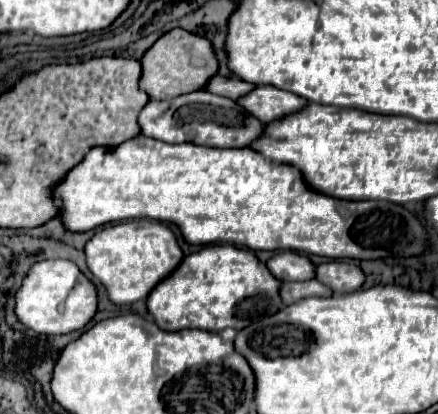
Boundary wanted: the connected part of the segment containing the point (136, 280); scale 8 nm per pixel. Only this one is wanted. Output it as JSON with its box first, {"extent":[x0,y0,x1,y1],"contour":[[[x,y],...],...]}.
{"extent":[84,220,182,304],"contour":[[[130,220],[104,226],[86,242],[84,254],[86,266],[106,288],[106,294],[114,304],[132,304],[144,300],[154,284],[164,280],[182,260],[182,250],[172,230],[156,220]]]}

